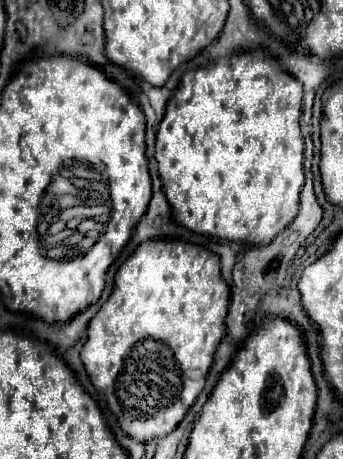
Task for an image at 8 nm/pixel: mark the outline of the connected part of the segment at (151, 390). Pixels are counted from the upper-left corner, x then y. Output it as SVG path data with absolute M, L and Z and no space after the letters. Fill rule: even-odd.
M148 240L142 242L136 252L118 268L116 276L114 276L114 290L110 294L110 298L104 302L104 306L98 310L98 314L92 318L92 322L88 324L88 340L82 346L82 362L84 368L88 372L90 382L94 384L94 388L98 390L98 394L102 394L106 398L108 408L112 410L112 414L118 418L120 428L134 438L136 442L150 442L162 436L168 436L186 416L186 412L192 408L192 404L196 402L198 394L204 388L206 382L206 374L214 362L214 352L220 344L220 340L226 334L224 328L224 320L228 314L228 302L230 302L230 288L226 286L226 282L220 278L220 266L218 266L218 256L196 246L196 244L188 244L188 242L166 242L166 240Z

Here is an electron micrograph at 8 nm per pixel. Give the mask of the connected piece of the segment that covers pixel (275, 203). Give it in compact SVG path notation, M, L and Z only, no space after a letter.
M264 50L256 52L240 52L232 54L228 58L220 58L214 66L190 70L184 74L180 88L172 96L172 100L166 106L166 114L160 122L158 134L156 134L156 160L158 160L158 172L164 184L166 200L172 208L172 220L180 226L186 226L188 230L196 234L208 234L216 236L220 240L228 242L250 242L250 244L268 244L274 236L278 236L294 218L298 212L298 194L304 184L304 140L300 136L300 114L302 114L302 84L300 80L294 80L288 72L280 68L280 64L268 56Z

